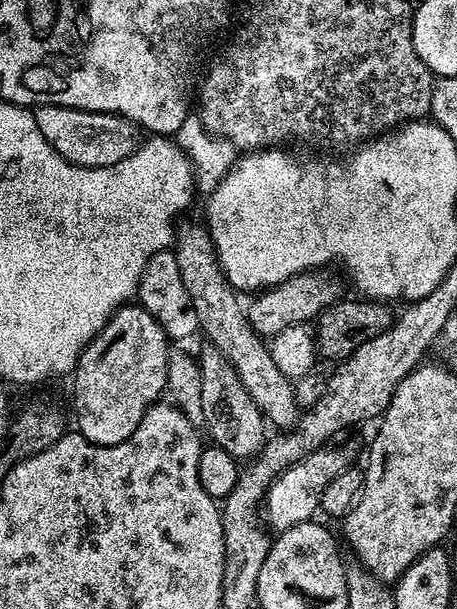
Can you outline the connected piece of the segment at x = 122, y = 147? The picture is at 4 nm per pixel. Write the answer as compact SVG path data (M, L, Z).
M41 104L35 109L36 125L42 130L42 138L62 154L72 164L77 164L83 168L105 168L111 164L122 162L130 154L134 154L136 149L141 147L141 129L134 121L126 119L125 116L110 112L84 112L81 108L67 108L57 104Z

